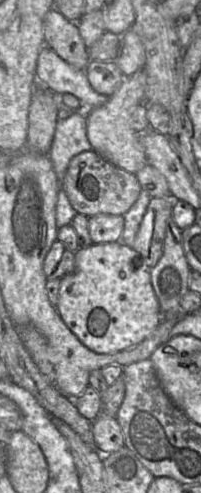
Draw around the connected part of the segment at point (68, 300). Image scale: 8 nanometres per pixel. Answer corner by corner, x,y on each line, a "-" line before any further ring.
122,241
94,243
75,251
74,269
60,279
56,309
72,333
90,350
98,354
113,354
142,342
163,319
151,283
150,268
135,265
137,252

